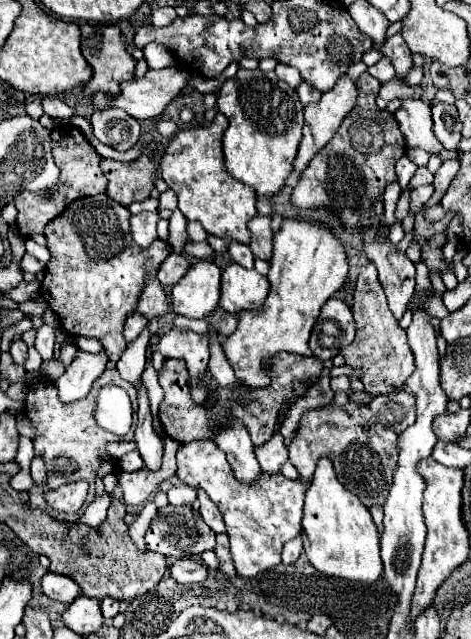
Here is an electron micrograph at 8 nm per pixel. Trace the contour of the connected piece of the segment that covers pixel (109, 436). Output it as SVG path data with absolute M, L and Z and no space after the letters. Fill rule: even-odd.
M105 369L103 375L97 379L92 385L89 395L81 401L75 403L61 403L58 397L58 391L53 383L39 381L35 387L29 387L27 391L27 399L25 399L25 417L29 419L31 427L35 429L35 439L33 439L33 447L35 447L35 455L41 455L47 467L47 481L45 483L35 483L29 489L29 507L39 507L43 509L47 515L55 517L55 519L63 519L69 521L69 515L65 513L57 513L55 509L49 509L49 505L43 501L45 491L49 489L57 489L59 485L67 485L67 483L75 483L75 481L87 481L93 483L95 477L103 477L107 473L115 471L115 463L111 461L111 457L105 453L105 443L107 441L133 441L134 433L138 421L138 397L136 389L128 382L122 379L117 373L117 369ZM103 385L117 385L127 390L131 399L133 408L133 424L125 437L119 438L112 433L103 431L95 419L93 419L93 407L95 407L95 399L99 393L99 387Z

